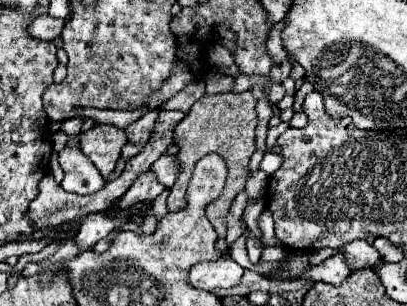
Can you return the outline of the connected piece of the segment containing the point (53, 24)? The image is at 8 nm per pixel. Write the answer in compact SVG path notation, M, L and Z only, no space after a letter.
M40 16L40 18L36 18L36 20L30 24L28 32L30 32L32 36L36 36L38 40L54 40L56 36L60 36L64 24L66 24L66 22L60 20L60 18Z

